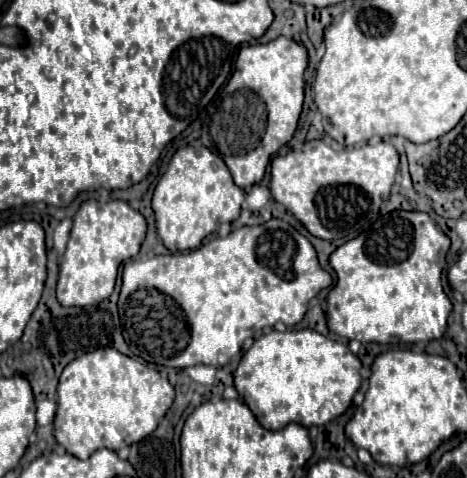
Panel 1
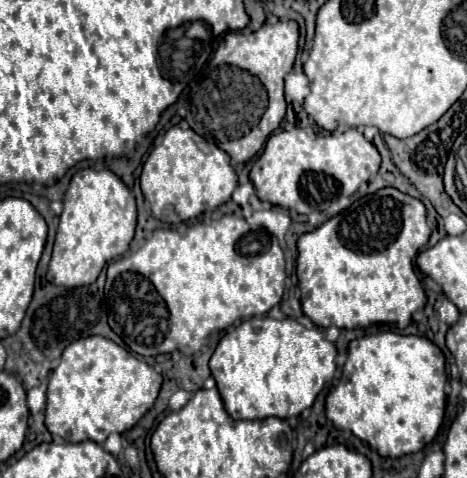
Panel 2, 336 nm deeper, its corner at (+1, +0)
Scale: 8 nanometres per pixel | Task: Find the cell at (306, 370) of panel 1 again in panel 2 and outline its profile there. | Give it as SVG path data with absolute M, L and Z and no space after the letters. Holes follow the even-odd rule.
M250 318L242 326L224 334L210 358L210 370L220 390L222 402L234 420L264 420L270 416L286 420L290 416L298 416L306 408L312 408L318 394L334 378L336 346L326 340L326 334L322 330L304 328L292 318Z

